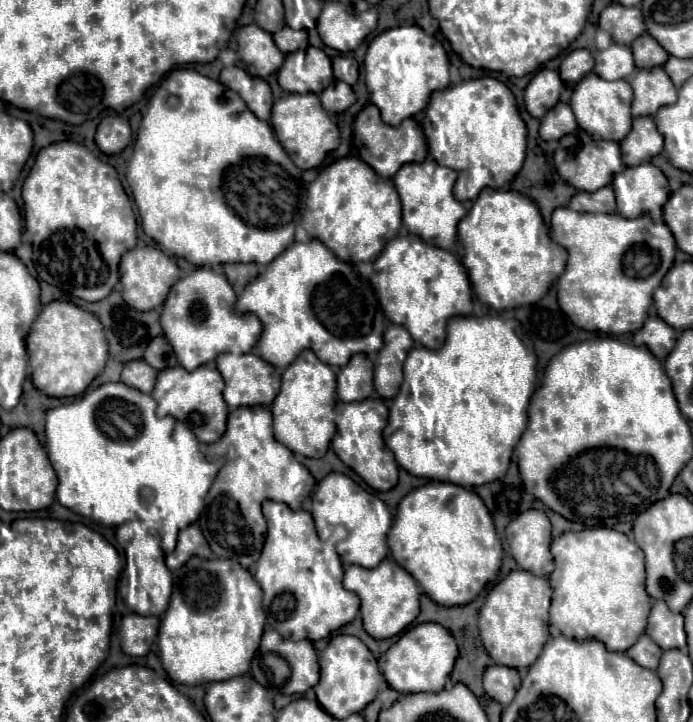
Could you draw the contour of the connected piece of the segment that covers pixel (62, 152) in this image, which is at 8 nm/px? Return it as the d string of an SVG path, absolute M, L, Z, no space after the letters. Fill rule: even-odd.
M56 142L38 152L22 198L38 278L86 302L104 300L118 282L122 254L136 246L136 218L118 172L82 144Z

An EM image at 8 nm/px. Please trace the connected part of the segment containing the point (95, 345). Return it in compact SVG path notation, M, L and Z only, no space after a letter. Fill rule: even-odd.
M60 300L42 308L26 336L26 348L34 386L56 398L82 394L108 360L108 342L100 320L76 304Z

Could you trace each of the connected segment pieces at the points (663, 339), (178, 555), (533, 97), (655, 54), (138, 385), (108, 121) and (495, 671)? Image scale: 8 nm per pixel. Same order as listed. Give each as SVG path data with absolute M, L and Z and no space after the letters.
M648 318L646 324L634 334L636 346L646 346L660 362L672 352L676 344L676 330L668 326L662 318Z
M192 524L192 526L188 526L188 530L180 532L178 546L166 556L166 565L170 570L176 570L182 567L192 556L210 558L210 546L208 546L206 538L202 536L202 530L196 524Z
M542 68L538 74L534 74L524 90L524 104L528 114L534 118L542 118L558 102L562 86L564 84L560 82L556 70Z
M642 34L640 38L636 38L636 42L632 42L632 52L638 68L662 66L670 58L670 54L650 34Z
M132 360L124 366L122 382L144 394L150 394L156 384L156 370L152 370L152 366L148 366L144 360Z
M106 116L96 130L96 144L104 154L120 154L130 144L130 124L120 116Z
M492 664L484 672L484 692L500 702L502 706L510 704L516 690L520 686L520 674L518 670L512 670L508 666Z

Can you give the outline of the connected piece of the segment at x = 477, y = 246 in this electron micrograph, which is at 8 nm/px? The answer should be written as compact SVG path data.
M484 188L478 194L476 202L472 204L470 212L460 222L458 256L462 264L468 268L474 294L480 298L480 302L488 304L494 310L518 308L538 302L548 292L552 280L564 272L568 258L566 250L551 239L549 228L538 206L528 196L522 196L520 192L514 190L494 190L494 188Z

